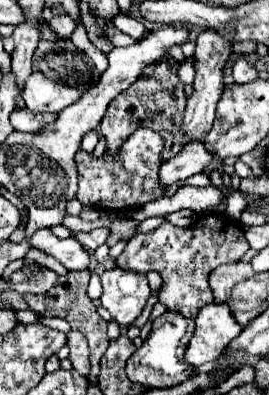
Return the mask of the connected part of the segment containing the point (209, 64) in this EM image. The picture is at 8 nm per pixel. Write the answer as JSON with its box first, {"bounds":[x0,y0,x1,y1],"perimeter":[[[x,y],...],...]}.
{"bounds":[184,29,230,141],"perimeter":[[[206,29],[198,35],[196,39],[196,53],[194,53],[194,69],[196,69],[196,79],[192,83],[194,93],[188,97],[188,105],[186,105],[186,113],[184,113],[184,141],[192,141],[192,139],[204,139],[204,135],[210,131],[212,121],[214,121],[214,113],[216,113],[216,103],[222,95],[222,67],[226,65],[226,61],[230,59],[230,41],[226,41],[224,37],[220,37],[216,31]]]}

